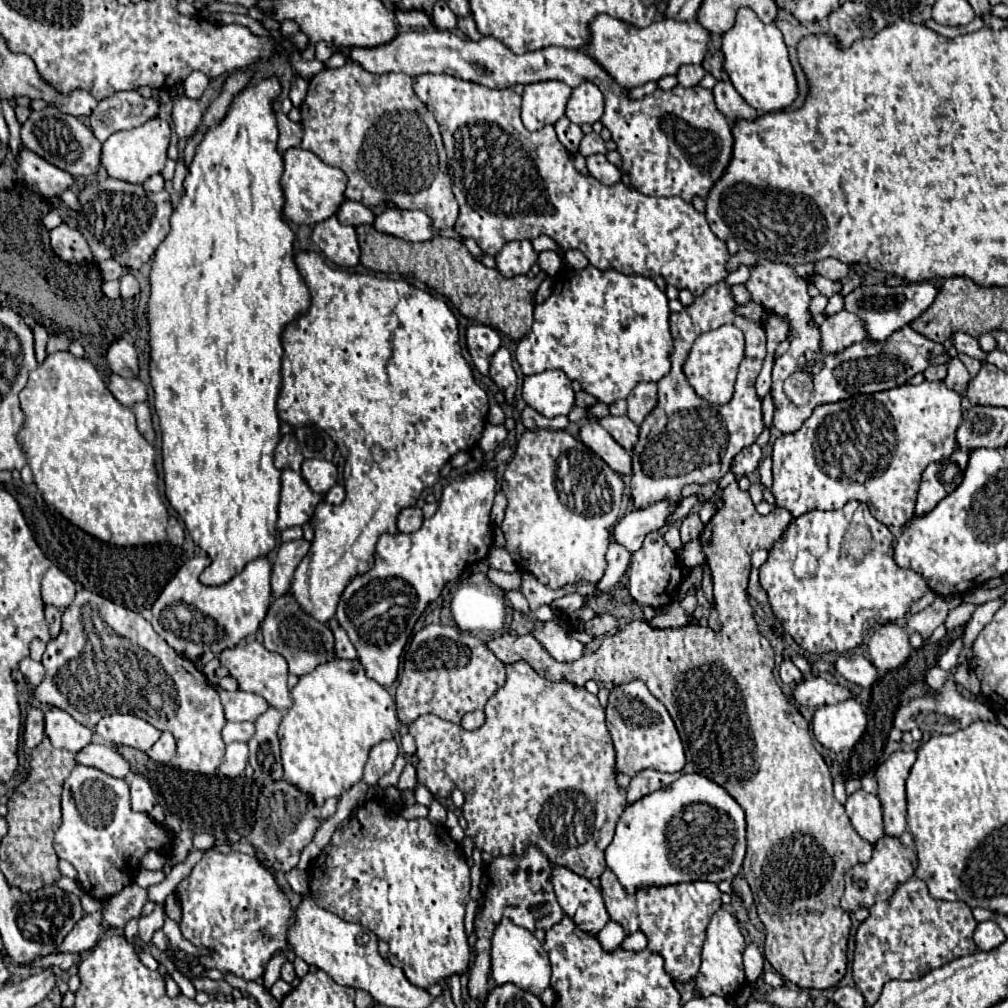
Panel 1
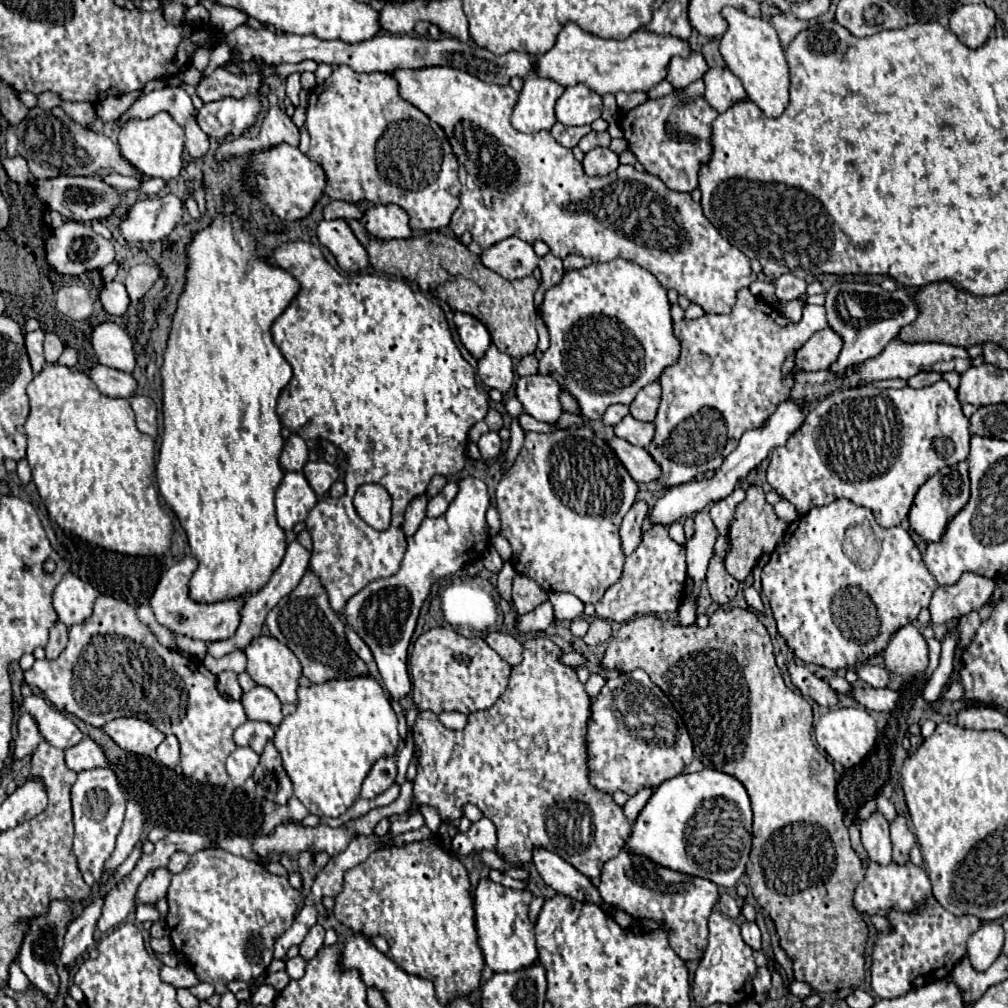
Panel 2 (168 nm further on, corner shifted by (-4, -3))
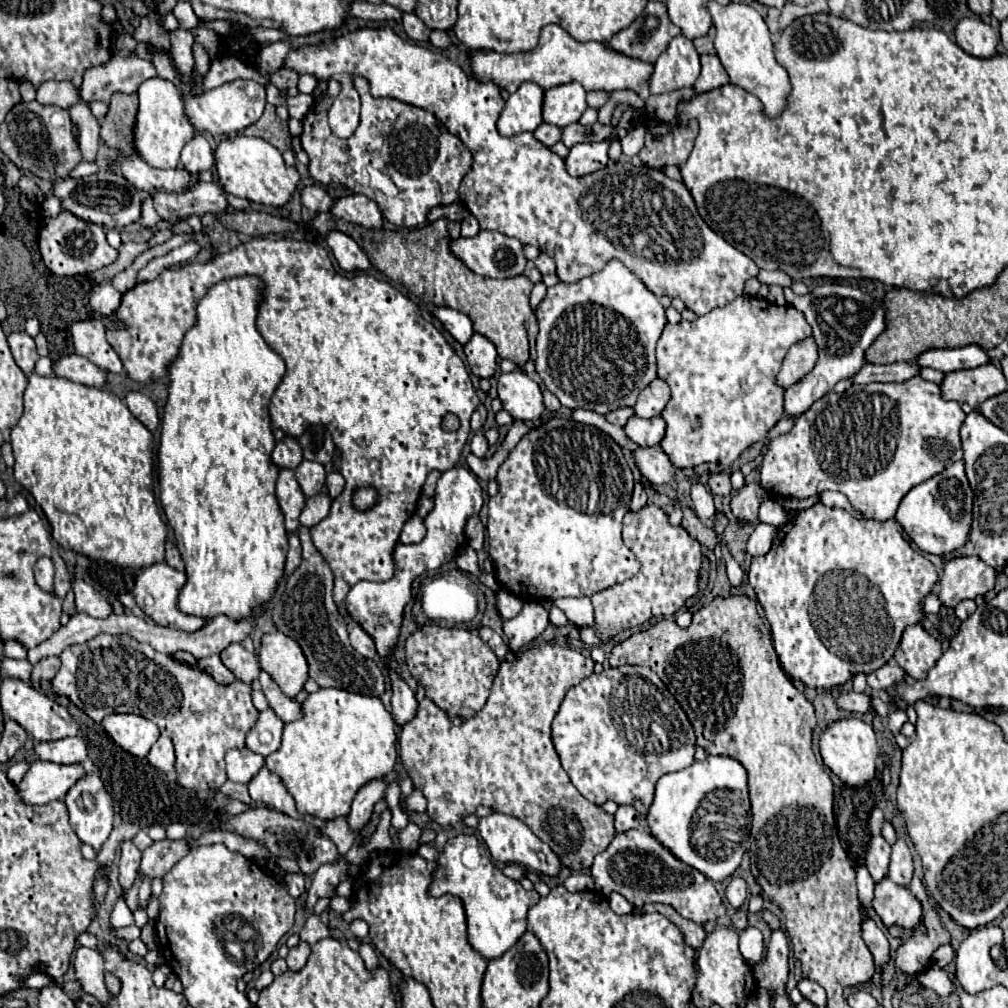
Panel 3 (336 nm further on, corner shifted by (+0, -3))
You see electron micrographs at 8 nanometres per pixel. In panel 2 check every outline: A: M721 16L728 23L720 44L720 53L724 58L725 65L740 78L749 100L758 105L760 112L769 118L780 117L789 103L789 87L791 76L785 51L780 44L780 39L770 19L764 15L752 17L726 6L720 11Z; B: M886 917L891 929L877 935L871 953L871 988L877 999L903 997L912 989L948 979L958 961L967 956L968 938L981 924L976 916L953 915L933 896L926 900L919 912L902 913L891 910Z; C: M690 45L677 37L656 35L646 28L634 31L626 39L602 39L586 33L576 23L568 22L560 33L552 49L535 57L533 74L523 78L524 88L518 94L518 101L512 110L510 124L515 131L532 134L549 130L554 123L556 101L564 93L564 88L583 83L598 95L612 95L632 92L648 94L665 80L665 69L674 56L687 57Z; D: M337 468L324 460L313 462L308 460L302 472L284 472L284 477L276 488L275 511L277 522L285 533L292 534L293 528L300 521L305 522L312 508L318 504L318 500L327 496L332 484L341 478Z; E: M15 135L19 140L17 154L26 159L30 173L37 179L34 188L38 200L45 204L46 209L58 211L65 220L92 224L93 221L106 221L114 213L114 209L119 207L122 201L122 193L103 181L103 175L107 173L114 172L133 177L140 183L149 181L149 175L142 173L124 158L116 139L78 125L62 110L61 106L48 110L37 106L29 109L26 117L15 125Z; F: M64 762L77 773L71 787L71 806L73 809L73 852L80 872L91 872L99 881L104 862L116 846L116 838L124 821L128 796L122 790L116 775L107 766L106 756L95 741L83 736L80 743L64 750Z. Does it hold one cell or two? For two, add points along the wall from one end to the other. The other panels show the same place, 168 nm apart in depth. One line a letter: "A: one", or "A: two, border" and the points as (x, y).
A: one
B: one
C: two, border (533, 74), (551, 78), (565, 87)
D: two, border (302, 472), (307, 483), (319, 499)
E: two, border (102, 178), (99, 175), (59, 174), (52, 178), (37, 180)
F: two, border (107, 767), (88, 768), (77, 773)

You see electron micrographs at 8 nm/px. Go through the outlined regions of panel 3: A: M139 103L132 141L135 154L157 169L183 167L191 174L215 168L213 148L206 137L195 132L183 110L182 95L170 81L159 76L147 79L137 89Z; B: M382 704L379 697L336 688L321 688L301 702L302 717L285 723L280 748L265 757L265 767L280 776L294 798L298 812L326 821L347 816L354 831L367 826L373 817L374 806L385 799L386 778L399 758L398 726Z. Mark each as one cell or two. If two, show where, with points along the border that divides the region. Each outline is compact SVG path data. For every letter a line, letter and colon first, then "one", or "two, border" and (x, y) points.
A: two, border (197, 134), (181, 149), (181, 166)
B: two, border (385, 779), (380, 777), (368, 780), (355, 793), (347, 816)

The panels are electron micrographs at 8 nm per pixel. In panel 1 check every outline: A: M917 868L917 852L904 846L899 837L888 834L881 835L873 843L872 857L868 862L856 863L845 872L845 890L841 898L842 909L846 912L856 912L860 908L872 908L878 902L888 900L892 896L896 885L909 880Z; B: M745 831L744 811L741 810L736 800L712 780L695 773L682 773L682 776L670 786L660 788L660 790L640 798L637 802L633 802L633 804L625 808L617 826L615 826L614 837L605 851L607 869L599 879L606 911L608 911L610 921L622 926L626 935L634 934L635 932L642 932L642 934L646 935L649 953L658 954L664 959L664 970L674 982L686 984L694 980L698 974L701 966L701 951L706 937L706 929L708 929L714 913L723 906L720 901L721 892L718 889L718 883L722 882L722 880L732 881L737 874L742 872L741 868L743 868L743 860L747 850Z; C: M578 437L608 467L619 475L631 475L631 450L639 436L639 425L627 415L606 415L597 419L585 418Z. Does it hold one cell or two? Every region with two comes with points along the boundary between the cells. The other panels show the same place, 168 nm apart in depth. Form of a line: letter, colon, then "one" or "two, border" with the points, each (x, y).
A: one
B: two, border (607, 869), (630, 895), (644, 888), (660, 888), (687, 881), (705, 880), (717, 885)
C: two, border (597, 419), (609, 434), (629, 452)

